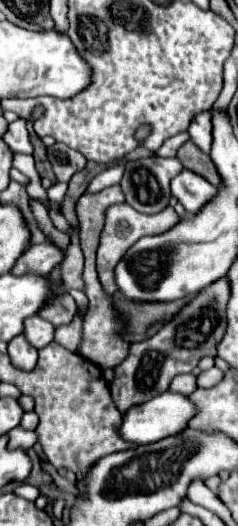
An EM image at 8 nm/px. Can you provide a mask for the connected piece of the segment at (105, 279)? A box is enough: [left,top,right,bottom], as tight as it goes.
[96,204,178,294]

